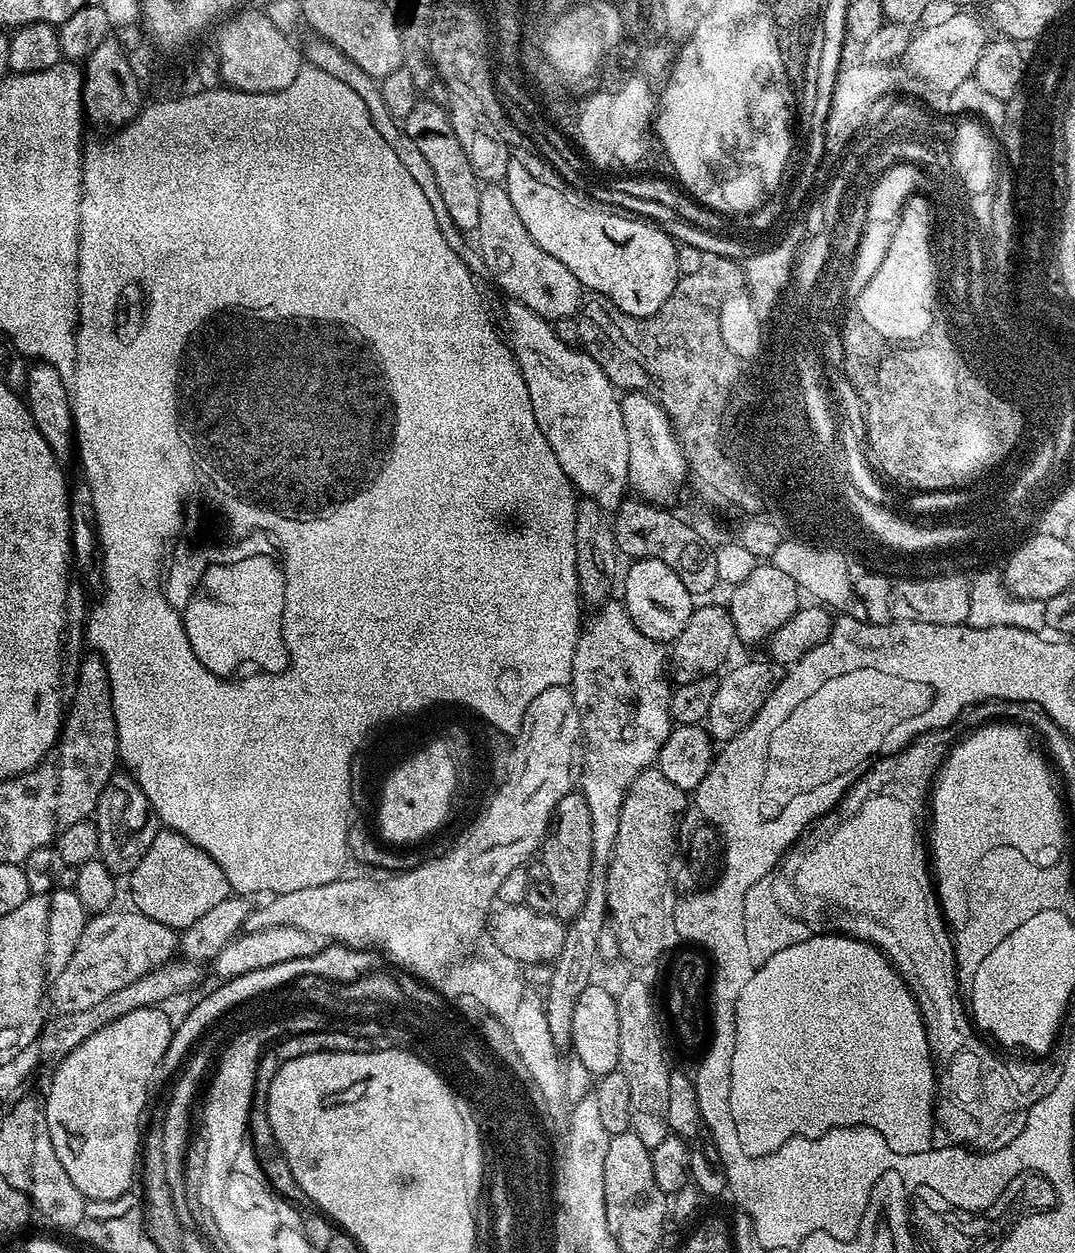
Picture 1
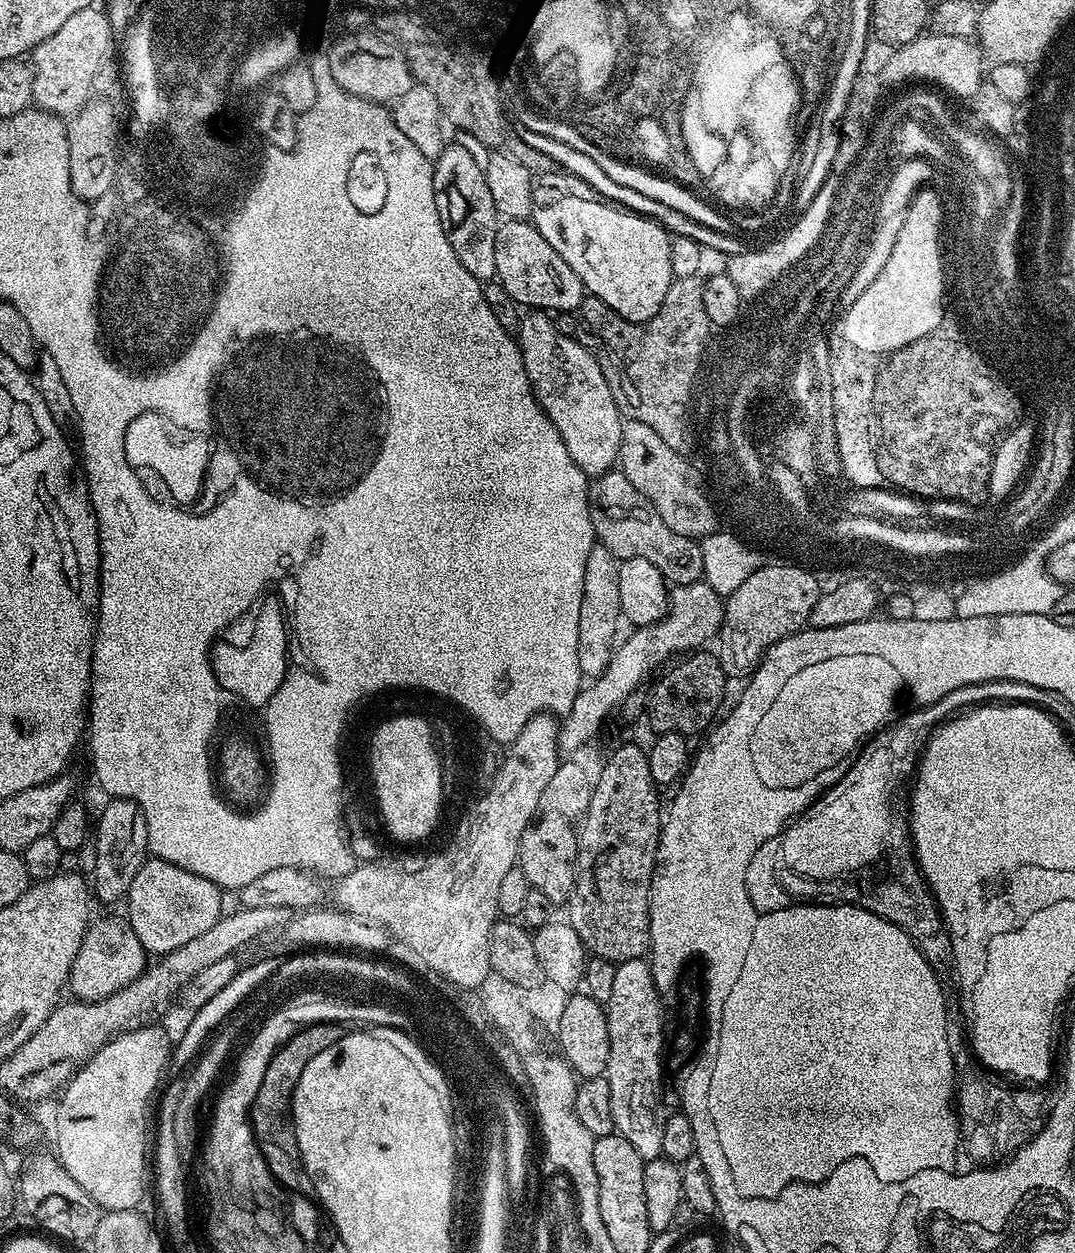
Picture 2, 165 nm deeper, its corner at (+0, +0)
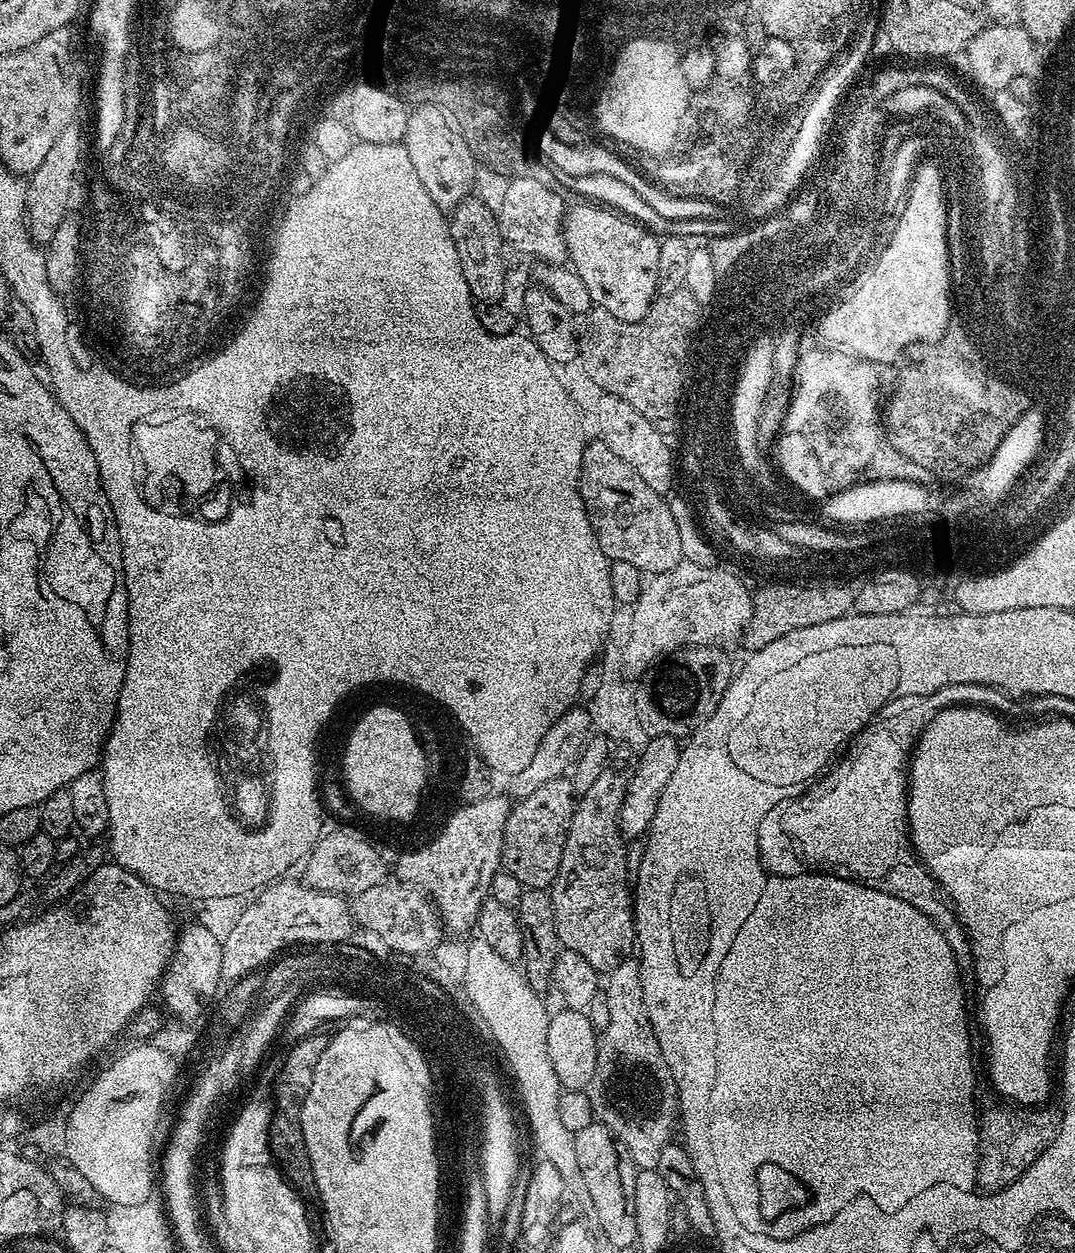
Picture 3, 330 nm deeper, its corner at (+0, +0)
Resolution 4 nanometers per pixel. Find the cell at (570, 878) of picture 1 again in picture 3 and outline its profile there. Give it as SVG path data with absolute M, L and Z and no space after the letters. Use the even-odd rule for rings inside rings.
M559 776L534 790L526 798L516 800L508 813L504 831L503 871L514 874L525 889L551 889L562 862L562 850L566 846L566 834L576 813L578 797L572 789L571 779Z

